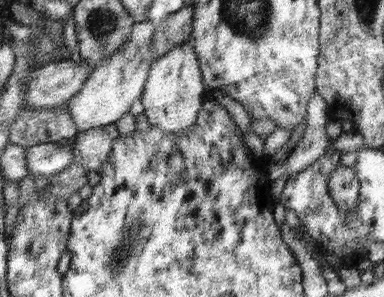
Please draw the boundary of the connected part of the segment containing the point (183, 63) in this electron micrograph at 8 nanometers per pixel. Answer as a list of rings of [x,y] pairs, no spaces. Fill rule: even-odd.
[[[189,41],[180,44],[151,64],[151,72],[141,98],[145,115],[150,124],[160,130],[167,130],[170,134],[187,134],[195,127],[200,110],[203,110],[206,87],[195,46]]]

